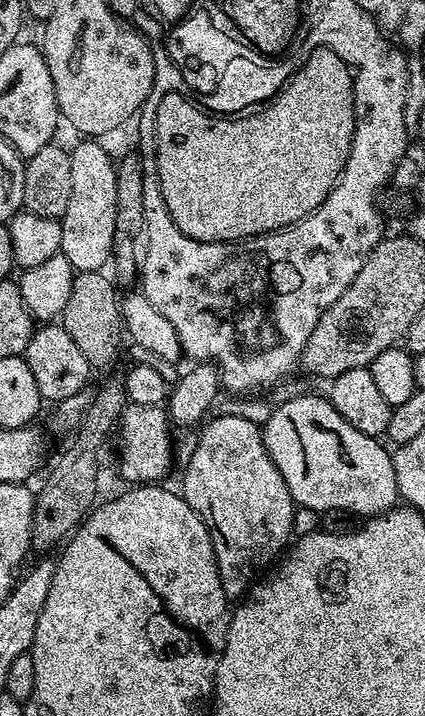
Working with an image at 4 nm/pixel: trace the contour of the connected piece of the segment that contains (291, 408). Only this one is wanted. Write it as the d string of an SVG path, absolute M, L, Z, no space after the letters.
M296 396L278 405L262 424L266 450L274 466L278 466L293 501L301 508L312 508L321 514L337 508L360 518L371 518L388 511L398 500L392 452L384 449L377 437L362 434L362 430L350 426L350 422L334 410L332 401L320 396Z

